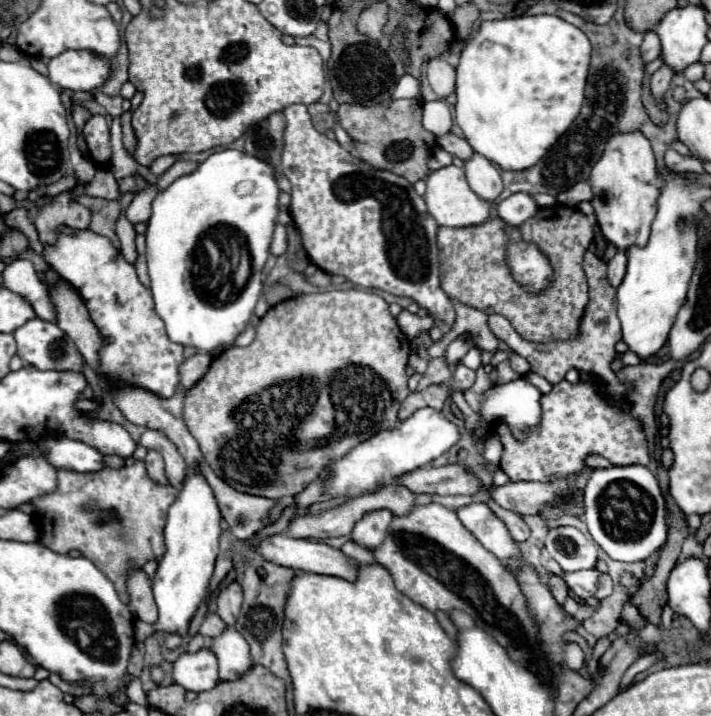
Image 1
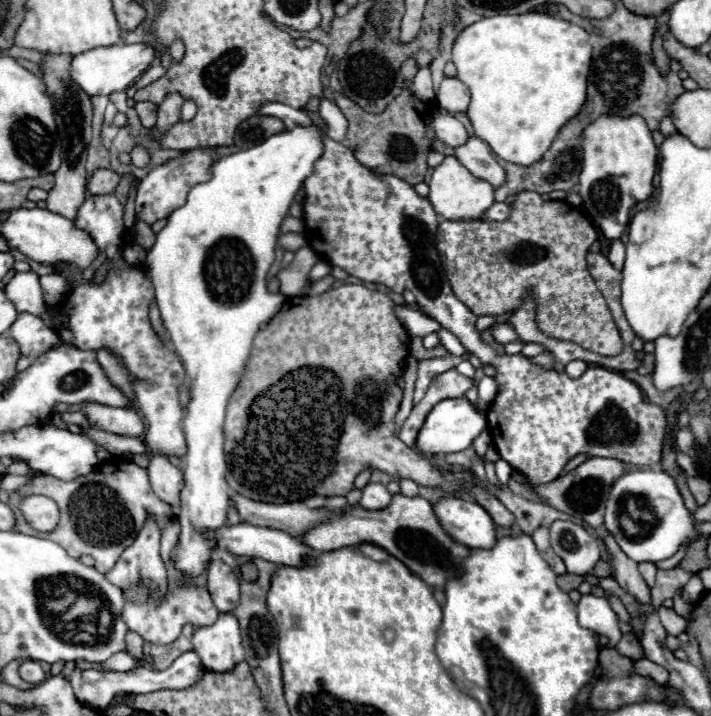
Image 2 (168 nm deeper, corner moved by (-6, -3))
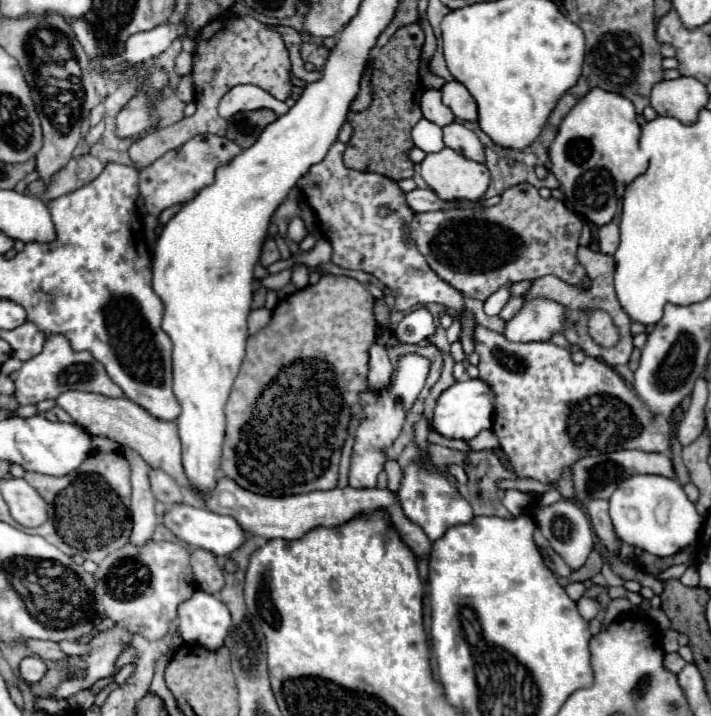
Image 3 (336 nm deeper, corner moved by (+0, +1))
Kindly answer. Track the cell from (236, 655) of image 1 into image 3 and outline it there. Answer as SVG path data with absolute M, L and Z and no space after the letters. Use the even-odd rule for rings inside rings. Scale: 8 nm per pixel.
M194 593L190 601L178 607L178 631L184 643L198 643L208 651L218 651L224 645L232 625L226 605L208 593Z

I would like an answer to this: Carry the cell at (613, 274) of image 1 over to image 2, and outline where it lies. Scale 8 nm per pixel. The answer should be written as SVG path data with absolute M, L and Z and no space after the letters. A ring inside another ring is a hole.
M616 239L616 241L612 241L610 243L610 253L608 253L608 259L610 259L610 263L616 267L616 269L622 269L622 265L624 265L624 243L620 241L620 239Z

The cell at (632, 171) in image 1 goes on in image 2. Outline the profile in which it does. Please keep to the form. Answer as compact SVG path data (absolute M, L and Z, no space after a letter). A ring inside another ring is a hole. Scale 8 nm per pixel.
M640 115L632 117L598 117L584 129L580 197L590 219L608 239L618 239L630 219L630 209L652 197L652 177L656 173L658 149L652 133Z

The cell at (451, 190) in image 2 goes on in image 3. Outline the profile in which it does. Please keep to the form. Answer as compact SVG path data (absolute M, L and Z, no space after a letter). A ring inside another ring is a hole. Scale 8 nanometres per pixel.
M444 147L438 153L426 155L426 159L420 163L422 179L428 183L428 187L444 201L456 201L456 199L468 199L468 201L480 201L490 185L490 173L488 167L476 161L470 161L462 157L460 153Z

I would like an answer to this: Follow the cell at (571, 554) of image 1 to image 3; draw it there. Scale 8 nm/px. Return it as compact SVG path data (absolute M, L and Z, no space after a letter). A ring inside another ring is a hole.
M560 499L558 503L538 511L534 519L550 547L566 561L570 569L576 571L586 563L594 545L594 535L582 509Z

